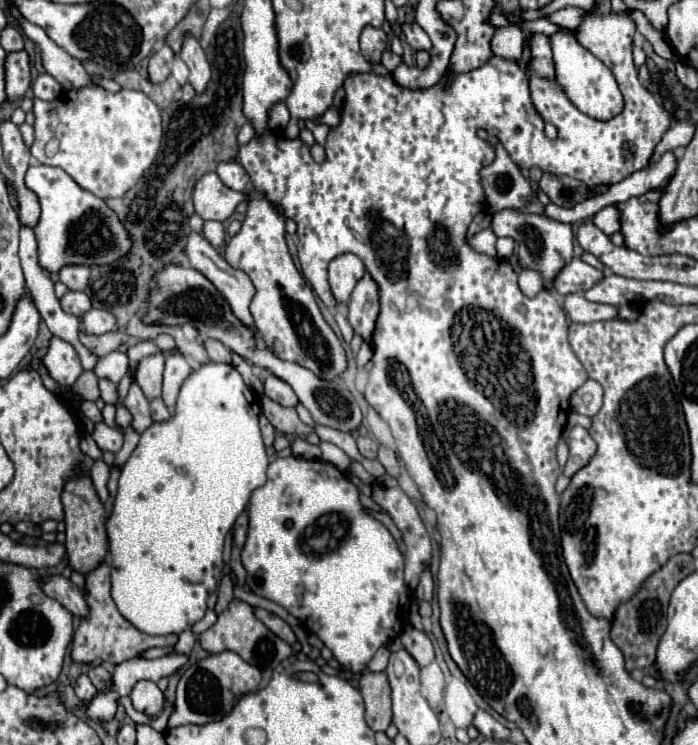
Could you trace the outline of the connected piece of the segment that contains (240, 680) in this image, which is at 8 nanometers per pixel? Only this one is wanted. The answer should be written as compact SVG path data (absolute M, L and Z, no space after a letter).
M223 651L217 655L209 655L195 665L191 665L179 679L177 699L173 705L173 713L169 717L169 727L179 725L207 725L211 721L221 721L231 713L235 703L247 695L255 693L261 681L261 671L249 663L245 663L237 653Z

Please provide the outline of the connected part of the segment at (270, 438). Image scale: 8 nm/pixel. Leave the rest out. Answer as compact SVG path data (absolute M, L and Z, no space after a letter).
M265 415L259 417L259 427L261 427L261 433L263 433L263 441L265 441L265 445L271 447L273 441L275 441L275 429L273 429L273 425L267 421Z

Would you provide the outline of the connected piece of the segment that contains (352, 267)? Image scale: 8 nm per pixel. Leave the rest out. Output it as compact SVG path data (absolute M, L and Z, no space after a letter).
M343 253L335 257L329 265L329 285L339 303L347 303L355 283L363 277L365 267L353 253Z

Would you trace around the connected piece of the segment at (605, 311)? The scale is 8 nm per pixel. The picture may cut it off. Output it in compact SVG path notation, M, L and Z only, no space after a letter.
M581 293L567 295L563 301L563 309L567 317L573 323L593 323L593 321L607 321L617 317L617 307L613 305L603 305L603 303L593 303L587 301Z

